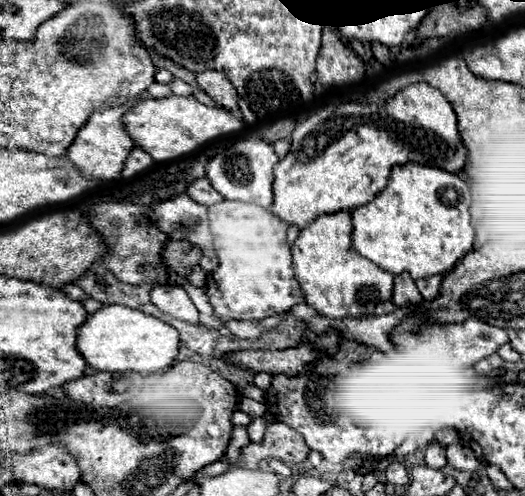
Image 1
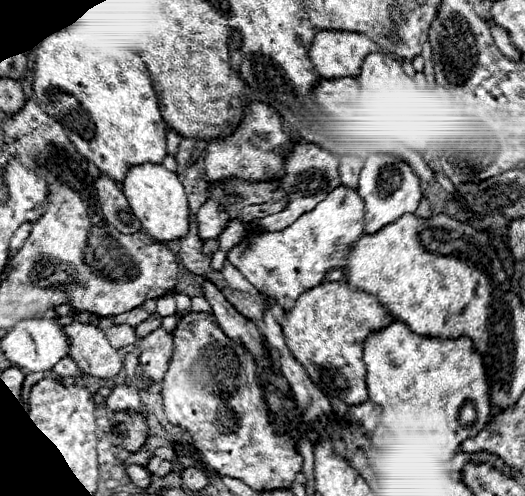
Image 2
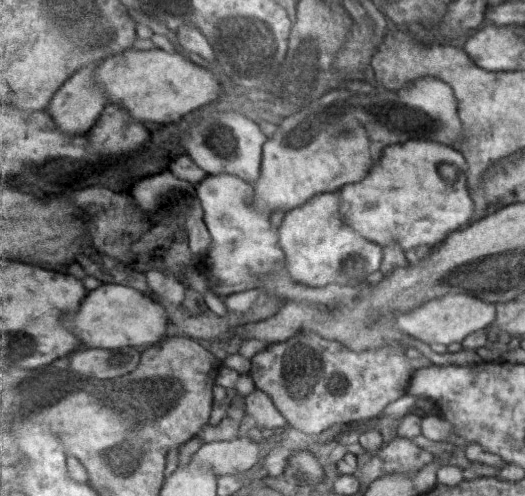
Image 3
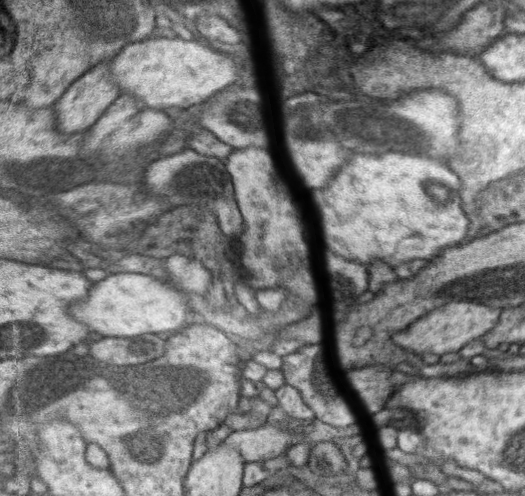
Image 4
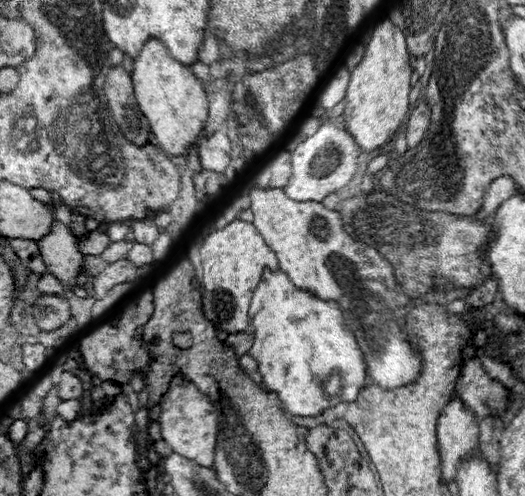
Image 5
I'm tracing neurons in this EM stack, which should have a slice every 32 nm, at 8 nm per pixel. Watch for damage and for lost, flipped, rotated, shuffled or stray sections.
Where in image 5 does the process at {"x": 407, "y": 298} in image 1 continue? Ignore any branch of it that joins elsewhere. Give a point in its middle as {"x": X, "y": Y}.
{"x": 241, "y": 344}

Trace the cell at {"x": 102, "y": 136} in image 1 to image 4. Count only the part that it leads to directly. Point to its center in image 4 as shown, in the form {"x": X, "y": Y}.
{"x": 85, "y": 100}

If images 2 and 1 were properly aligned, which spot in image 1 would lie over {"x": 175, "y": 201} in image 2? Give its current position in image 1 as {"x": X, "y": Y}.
{"x": 131, "y": 321}

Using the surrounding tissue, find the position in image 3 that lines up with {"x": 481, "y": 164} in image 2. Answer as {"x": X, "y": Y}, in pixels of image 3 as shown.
{"x": 271, "y": 52}

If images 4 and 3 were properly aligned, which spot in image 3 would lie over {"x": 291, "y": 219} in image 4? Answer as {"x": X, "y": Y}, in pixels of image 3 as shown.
{"x": 264, "y": 233}

